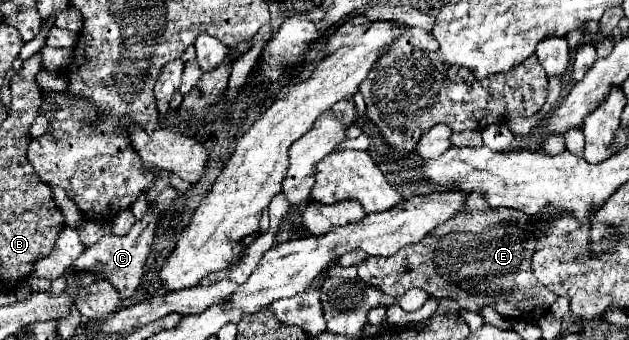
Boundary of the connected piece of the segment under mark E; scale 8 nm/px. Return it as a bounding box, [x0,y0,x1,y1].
[357,195,557,319]

